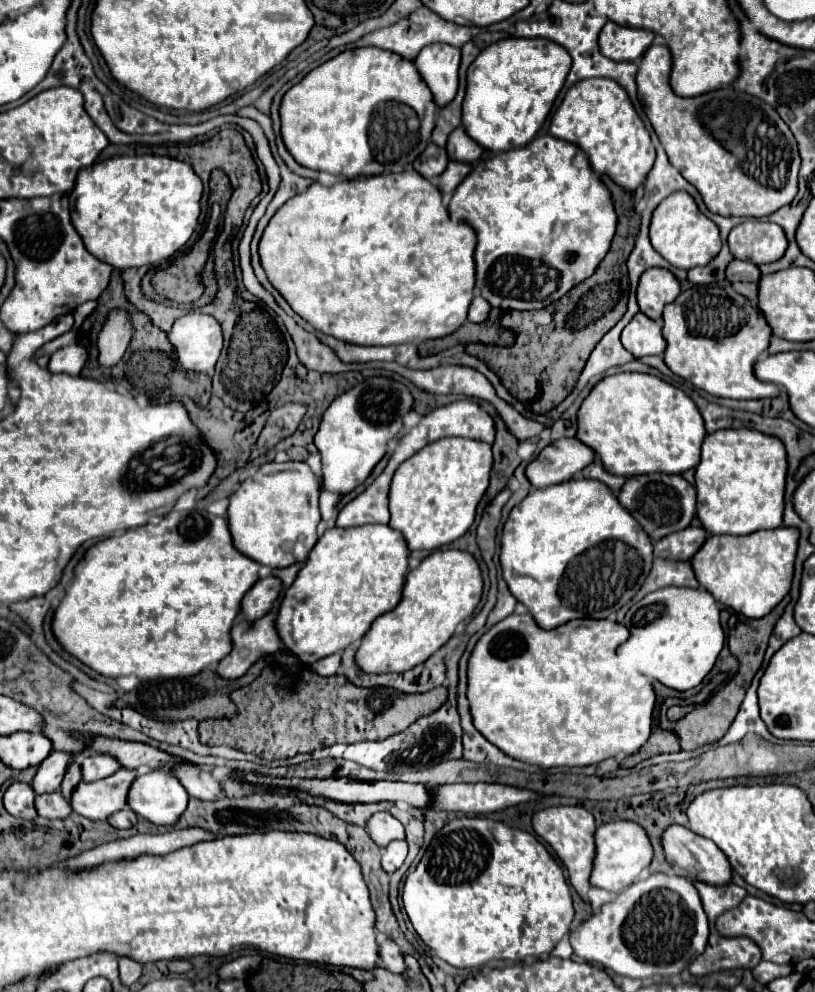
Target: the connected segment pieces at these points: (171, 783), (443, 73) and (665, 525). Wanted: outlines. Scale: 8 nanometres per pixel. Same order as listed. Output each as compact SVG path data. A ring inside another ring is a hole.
M153 770L137 776L127 794L129 808L157 826L171 826L187 808L187 790L167 770Z
M443 44L425 46L415 58L415 66L431 88L437 106L445 106L455 98L459 88L459 64L461 48Z
M645 474L645 476L633 476L625 482L619 494L619 502L631 512L631 516L647 530L647 534L653 540L659 540L671 532L683 530L691 524L695 514L695 488L677 474ZM665 518L669 518L665 522Z

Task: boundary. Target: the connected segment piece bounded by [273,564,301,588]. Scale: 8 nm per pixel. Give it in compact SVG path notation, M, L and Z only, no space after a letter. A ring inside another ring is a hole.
M293 564L293 566L289 566L289 568L273 570L273 576L281 578L281 580L283 580L283 586L285 586L285 588L289 588L289 586L293 584L293 580L295 580L295 576L297 576L297 570L299 570L299 568L301 568L299 564Z

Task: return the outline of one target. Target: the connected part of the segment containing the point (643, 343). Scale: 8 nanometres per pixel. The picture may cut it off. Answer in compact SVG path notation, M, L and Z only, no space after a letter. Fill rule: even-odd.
M641 312L635 314L633 320L623 328L621 342L635 358L663 354L667 348L667 342L661 334L661 326Z

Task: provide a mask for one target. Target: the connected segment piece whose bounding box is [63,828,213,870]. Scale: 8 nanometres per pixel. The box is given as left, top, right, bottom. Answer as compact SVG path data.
M185 828L185 830L165 832L165 834L137 834L127 840L115 840L109 844L101 844L93 850L87 850L67 860L63 866L71 870L83 870L111 860L137 858L141 854L167 854L203 840L213 840L213 836L201 828Z

